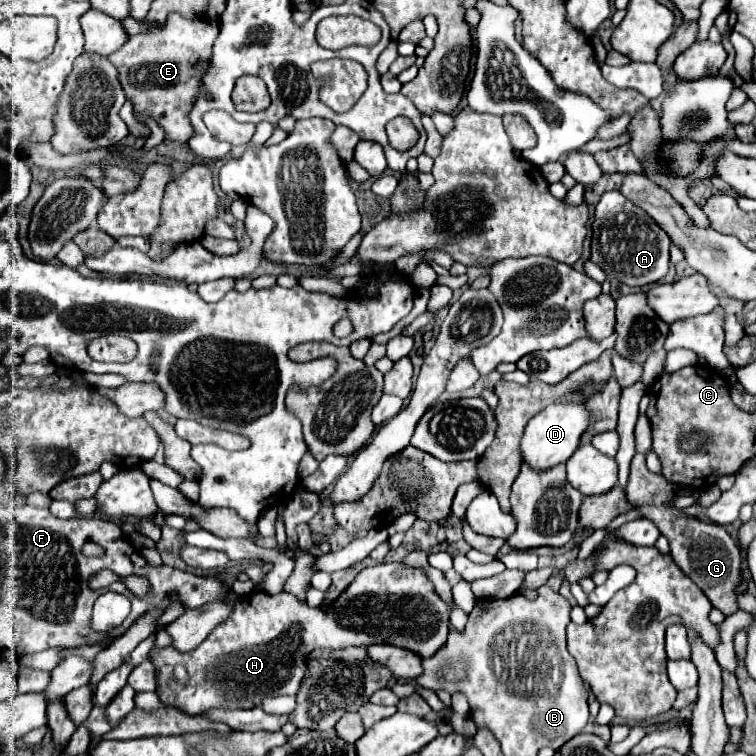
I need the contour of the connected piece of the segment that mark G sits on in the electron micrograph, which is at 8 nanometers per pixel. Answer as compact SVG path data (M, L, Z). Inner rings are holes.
M637 455L631 461L627 501L641 513L641 517L653 521L659 527L661 535L665 535L669 541L671 557L683 569L683 573L693 583L697 583L699 589L703 589L711 605L717 607L723 615L731 615L737 609L735 587L737 587L737 581L741 579L741 559L739 559L739 547L729 537L729 533L717 523L705 523L705 521L681 515L679 509L673 505L675 493L671 489L671 483L667 483L663 475L649 473L649 469L645 467L643 455Z

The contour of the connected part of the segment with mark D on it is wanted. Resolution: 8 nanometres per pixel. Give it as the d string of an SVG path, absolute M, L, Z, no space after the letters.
M555 403L547 409L543 409L539 415L535 415L523 433L521 439L521 459L527 463L533 471L547 471L559 463L565 463L577 449L579 437L589 425L589 411L585 405L577 403Z

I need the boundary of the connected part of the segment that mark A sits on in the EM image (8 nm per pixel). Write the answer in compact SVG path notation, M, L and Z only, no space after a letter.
M619 191L601 195L591 223L591 261L597 263L609 279L617 279L629 287L643 287L657 283L669 271L669 235L635 203Z

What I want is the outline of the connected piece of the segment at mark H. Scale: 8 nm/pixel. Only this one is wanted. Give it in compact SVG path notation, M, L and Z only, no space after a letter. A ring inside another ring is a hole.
M379 563L363 569L327 611L313 609L291 593L249 593L239 599L229 619L219 623L219 627L215 627L215 631L211 631L211 635L197 649L187 653L169 649L169 655L173 655L171 659L159 659L153 663L157 671L157 695L163 705L177 707L193 717L209 709L253 709L259 707L265 697L295 695L307 671L307 655L315 649L389 643L415 651L419 657L431 657L447 641L451 607L451 603L439 597L425 569L409 567L405 563ZM177 665L181 665L187 675L173 675Z

